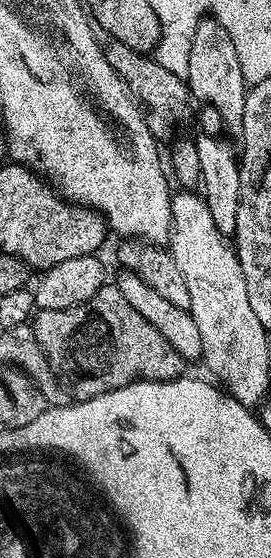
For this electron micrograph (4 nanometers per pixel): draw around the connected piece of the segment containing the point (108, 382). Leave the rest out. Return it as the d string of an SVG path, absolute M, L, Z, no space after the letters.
M106 284L91 296L89 302L79 304L75 308L51 308L37 310L31 319L35 332L35 340L39 348L43 348L43 356L47 356L47 364L51 364L51 372L65 385L74 399L94 398L103 392L111 392L115 388L123 388L132 382L170 382L186 373L187 359L179 356L171 344L131 304L127 304L123 292L119 292L116 284Z

